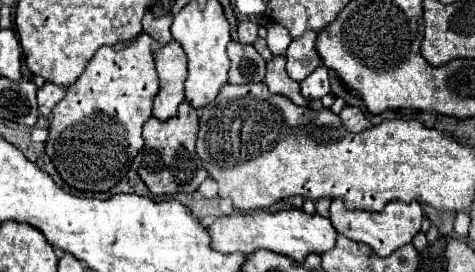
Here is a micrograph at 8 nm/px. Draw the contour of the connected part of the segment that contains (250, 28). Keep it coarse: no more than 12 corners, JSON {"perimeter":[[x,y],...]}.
{"perimeter":[[243,20],[237,26],[241,44],[253,44],[257,24]]}

